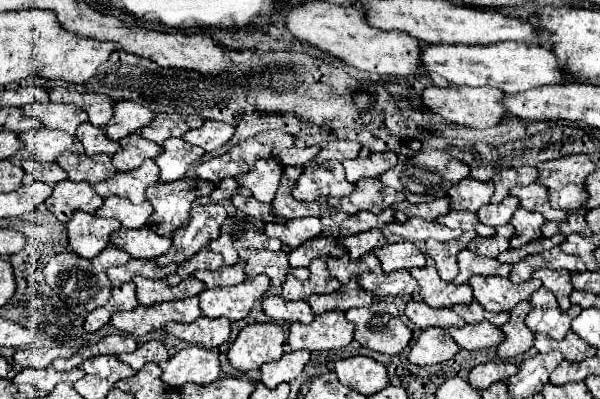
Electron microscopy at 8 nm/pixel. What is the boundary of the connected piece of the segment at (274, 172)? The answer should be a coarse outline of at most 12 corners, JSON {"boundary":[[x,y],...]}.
{"boundary":[[274,158],[256,160],[236,180],[260,202],[272,202],[282,164]]}

